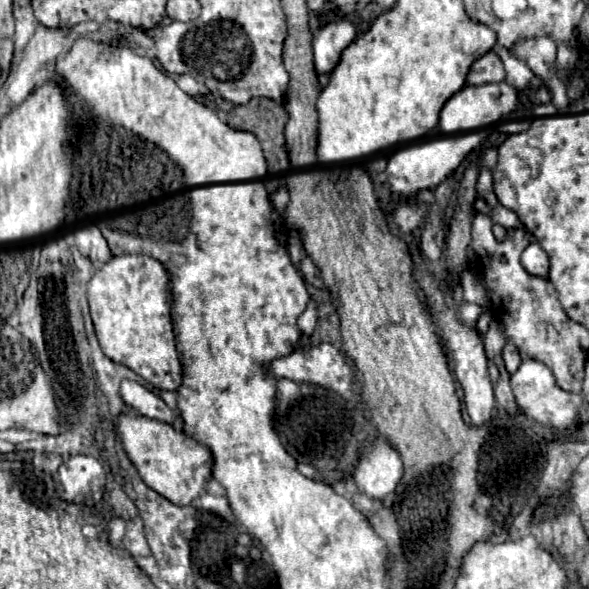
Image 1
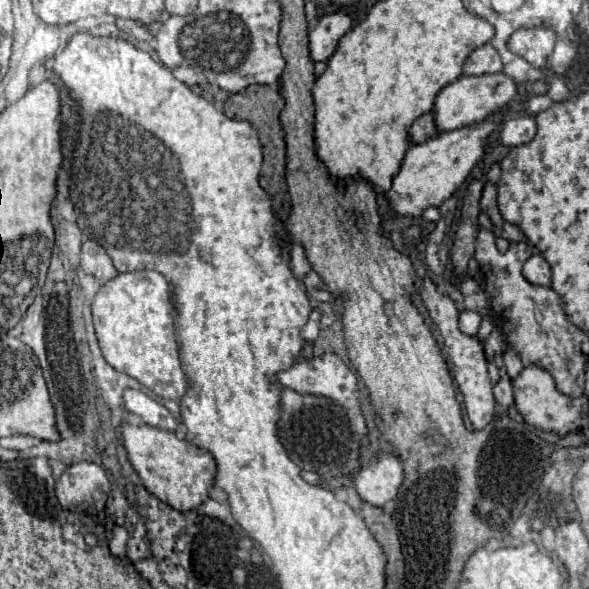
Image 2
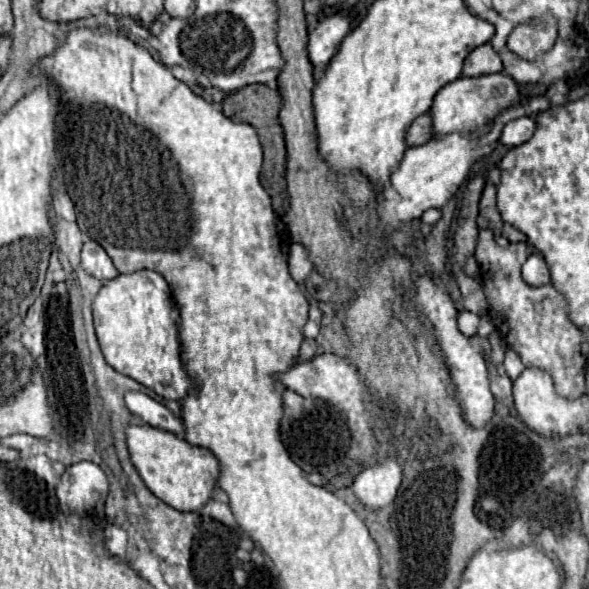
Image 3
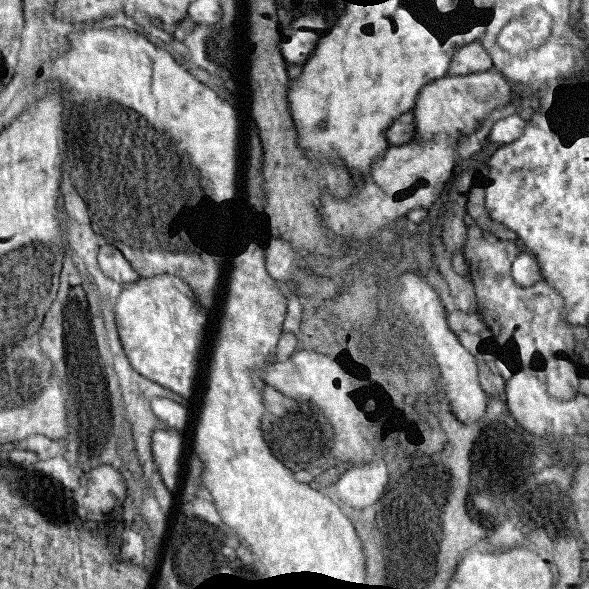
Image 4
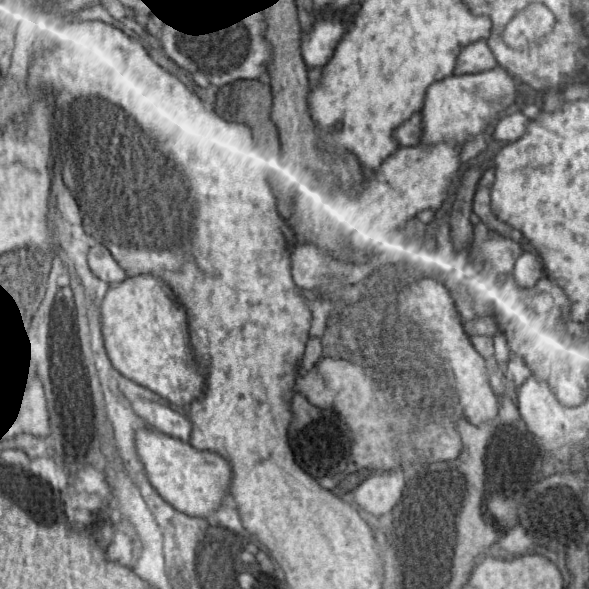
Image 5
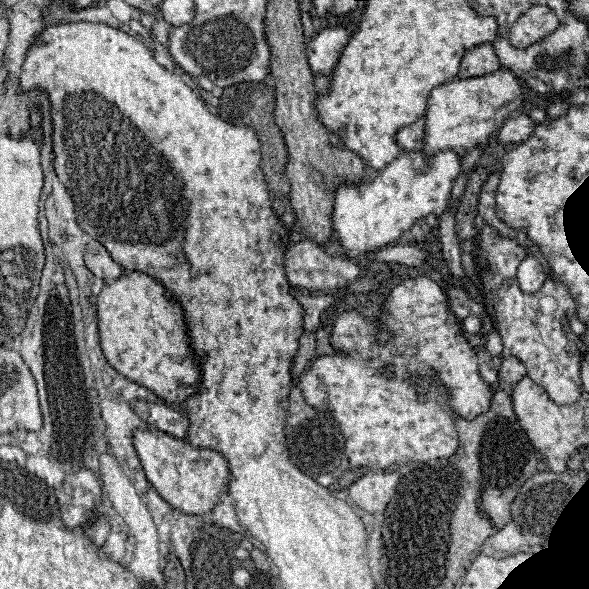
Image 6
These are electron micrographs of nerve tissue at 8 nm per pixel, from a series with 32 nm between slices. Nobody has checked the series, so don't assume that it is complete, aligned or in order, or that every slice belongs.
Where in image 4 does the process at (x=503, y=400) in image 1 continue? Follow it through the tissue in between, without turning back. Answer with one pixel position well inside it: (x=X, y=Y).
(x=490, y=382)

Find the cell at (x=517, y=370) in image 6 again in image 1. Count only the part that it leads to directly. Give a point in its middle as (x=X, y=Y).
(x=513, y=360)

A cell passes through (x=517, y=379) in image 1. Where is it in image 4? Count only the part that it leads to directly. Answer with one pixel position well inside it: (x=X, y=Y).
(x=548, y=420)

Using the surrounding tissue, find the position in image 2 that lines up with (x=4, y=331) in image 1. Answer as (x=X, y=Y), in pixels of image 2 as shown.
(x=6, y=339)

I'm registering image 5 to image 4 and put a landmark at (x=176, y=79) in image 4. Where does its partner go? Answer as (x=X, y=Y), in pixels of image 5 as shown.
(x=148, y=73)

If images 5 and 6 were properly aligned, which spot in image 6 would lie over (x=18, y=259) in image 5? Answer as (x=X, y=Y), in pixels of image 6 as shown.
(x=13, y=256)

